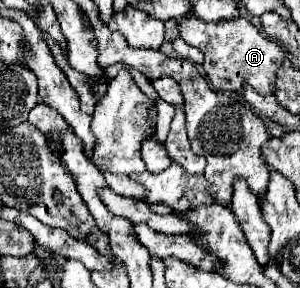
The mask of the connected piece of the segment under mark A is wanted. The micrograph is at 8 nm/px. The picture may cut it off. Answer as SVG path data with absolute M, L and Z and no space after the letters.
M186 16L178 22L180 36L204 52L204 74L208 76L212 88L240 92L244 84L250 84L258 94L274 92L276 72L284 60L282 48L256 30L246 18L204 22L194 16Z

